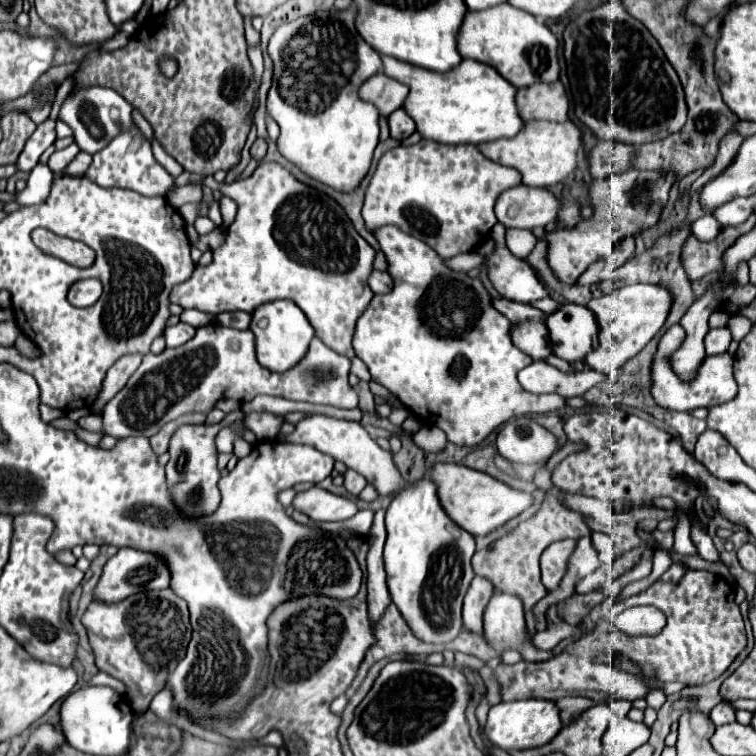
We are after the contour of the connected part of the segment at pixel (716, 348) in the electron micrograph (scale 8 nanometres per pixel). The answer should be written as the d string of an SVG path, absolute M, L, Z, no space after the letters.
M727 328L711 330L711 334L707 336L707 356L727 352L729 344L731 344L731 332Z

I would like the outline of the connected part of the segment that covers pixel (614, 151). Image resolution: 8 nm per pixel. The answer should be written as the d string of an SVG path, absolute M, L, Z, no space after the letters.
M597 142L589 152L589 172L593 178L625 172L631 168L631 158L633 146L625 146L621 142Z

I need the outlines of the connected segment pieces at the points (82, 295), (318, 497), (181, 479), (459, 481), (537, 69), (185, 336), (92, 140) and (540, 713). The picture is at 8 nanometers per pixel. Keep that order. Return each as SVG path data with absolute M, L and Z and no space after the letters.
M91 278L91 280L81 280L70 288L67 299L73 306L85 308L91 306L99 296L101 296L101 282Z
M319 486L297 492L293 498L293 508L317 522L341 522L357 514L357 506L351 498L335 496Z
M187 424L179 426L169 442L169 462L165 466L167 484L173 494L173 500L181 514L201 516L215 512L221 500L217 482L221 478L217 468L217 448L215 436L221 430L219 424Z
M435 464L429 468L429 478L437 486L437 498L447 516L461 528L469 530L473 536L485 536L495 528L503 526L507 520L521 514L531 504L531 494L509 488L507 484L483 474L479 470L461 464Z
M497 4L481 12L467 12L457 30L457 52L461 52L463 58L493 66L517 88L535 82L555 82L559 78L557 38L533 14L509 4Z
M179 322L179 324L175 324L175 326L171 326L171 328L165 330L165 340L167 340L169 348L181 346L187 340L191 340L193 336L195 336L195 328L189 326L189 324L183 324L183 322Z
M93 86L93 88L77 90L73 96L69 96L63 102L59 118L73 128L77 146L87 154L95 154L101 148L105 148L119 132L125 132L135 126L131 112L133 112L133 106L129 102L125 102L123 96L113 92L111 88Z
M521 700L521 702L499 702L491 706L489 718L487 718L487 736L489 740L503 750L525 750L525 748L537 748L547 742L551 742L559 730L563 728L559 718L559 708L551 700Z

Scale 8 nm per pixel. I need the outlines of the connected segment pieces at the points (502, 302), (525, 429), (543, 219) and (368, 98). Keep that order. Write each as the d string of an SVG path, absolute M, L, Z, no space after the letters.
M497 298L493 300L493 308L497 308L509 322L521 322L521 320L531 320L531 318L539 318L543 320L545 314L529 304L519 304L507 298Z
M529 416L509 420L495 444L505 460L519 464L545 464L557 452L557 438Z
M515 186L505 190L495 202L495 216L505 228L525 228L547 226L559 216L559 200L543 190L529 186Z
M377 72L369 80L365 80L365 84L361 84L359 94L361 94L361 100L377 106L381 116L389 116L391 112L403 106L409 94L409 88L397 80L391 80L383 72Z

